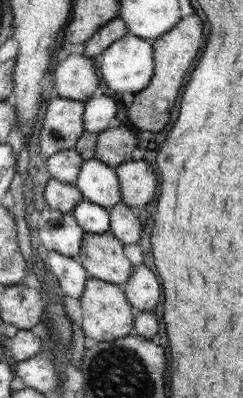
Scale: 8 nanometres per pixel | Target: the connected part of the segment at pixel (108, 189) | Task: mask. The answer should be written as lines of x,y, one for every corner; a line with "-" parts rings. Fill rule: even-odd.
97,158
83,160
74,186
85,200
108,210
121,202
120,183
115,169

